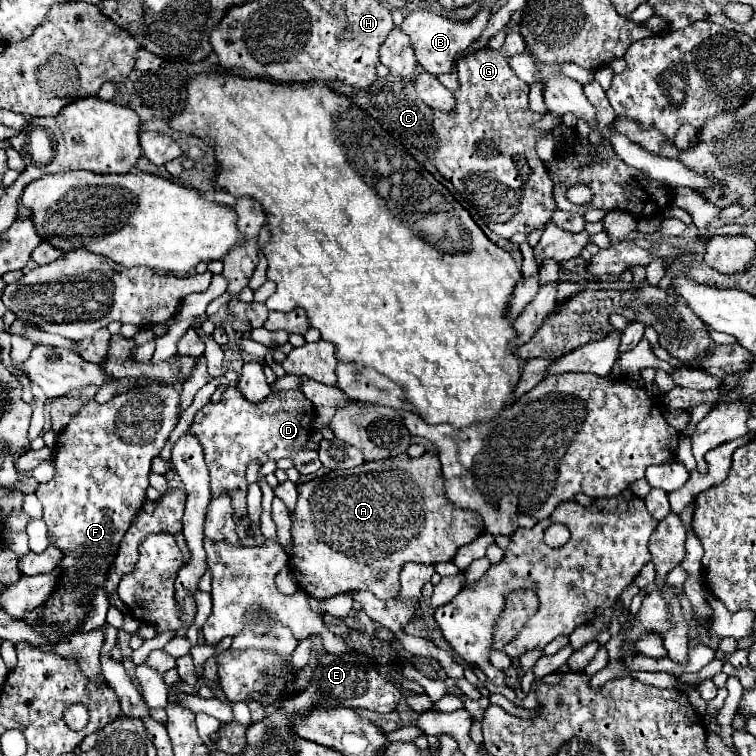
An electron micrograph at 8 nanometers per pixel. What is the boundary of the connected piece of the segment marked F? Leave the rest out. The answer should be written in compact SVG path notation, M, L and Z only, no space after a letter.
M155 379L147 387L131 389L127 393L119 393L105 405L97 401L87 401L73 417L71 423L57 435L53 465L55 477L37 487L37 497L43 505L43 521L47 523L51 545L61 549L63 559L55 567L57 585L49 595L47 603L41 611L41 625L29 625L35 633L43 635L49 645L57 645L63 639L79 633L87 613L91 611L91 599L97 589L103 589L103 583L109 575L109 569L117 557L117 549L121 539L125 537L133 517L141 509L141 501L145 501L145 489L149 487L149 471L151 459L157 457L169 441L177 421L179 421L179 397L183 391L183 379Z

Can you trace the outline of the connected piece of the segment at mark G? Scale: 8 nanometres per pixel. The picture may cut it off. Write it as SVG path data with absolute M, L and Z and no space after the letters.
M509 33L501 49L479 49L477 53L459 59L456 64L459 89L455 91L455 109L433 111L433 131L437 135L435 169L453 183L461 197L465 197L465 201L479 213L483 223L505 239L515 233L531 233L533 229L543 227L555 209L553 181L537 155L537 141L547 137L549 131L533 129L533 123L541 121L545 115L535 113L529 107L529 85L525 85L509 65L509 59L519 53L525 53L525 41L519 33Z

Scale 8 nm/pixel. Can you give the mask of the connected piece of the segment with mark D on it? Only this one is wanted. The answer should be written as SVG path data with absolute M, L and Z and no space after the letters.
M227 387L227 391L223 393L219 403L207 403L197 415L195 415L195 423L193 423L193 433L197 433L201 447L205 451L205 461L211 473L211 495L219 497L221 493L227 493L231 497L233 509L235 509L235 523L243 523L245 529L251 527L251 521L247 517L247 479L245 479L245 471L247 465L253 461L265 463L265 461L277 461L277 459L291 459L295 463L295 467L301 467L301 475L307 473L315 473L321 469L321 461L317 451L307 449L311 431L313 431L313 419L315 419L315 411L311 407L311 403L301 397L303 393L299 389L291 389L291 391L281 391L281 393L271 393L267 399L263 399L261 403L251 403L249 399L243 397L243 393L237 387Z

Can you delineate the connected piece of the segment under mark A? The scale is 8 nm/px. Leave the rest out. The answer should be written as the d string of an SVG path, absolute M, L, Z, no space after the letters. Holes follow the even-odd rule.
M427 451L425 455L421 455L419 459L411 459L405 453L401 457L389 459L389 461L377 461L377 463L363 463L355 469L345 469L345 471L329 471L325 477L307 481L297 485L299 491L299 499L297 499L297 507L295 507L295 517L293 517L293 527L291 527L291 535L293 535L293 559L289 561L291 573L295 575L297 585L303 587L303 591L311 597L317 599L327 599L339 593L349 593L349 591L371 591L377 599L393 599L399 593L399 571L403 567L403 563L407 561L415 561L415 563L425 563L425 565L437 565L443 561L451 561L457 553L459 547L469 545L471 541L475 541L481 533L483 533L483 525L481 525L481 517L477 517L477 513L469 513L465 509L457 509L455 505L449 505L449 501L445 501L445 495L441 493L443 489L443 473L441 473L441 463L437 453ZM383 571L383 579L375 581L375 573Z

